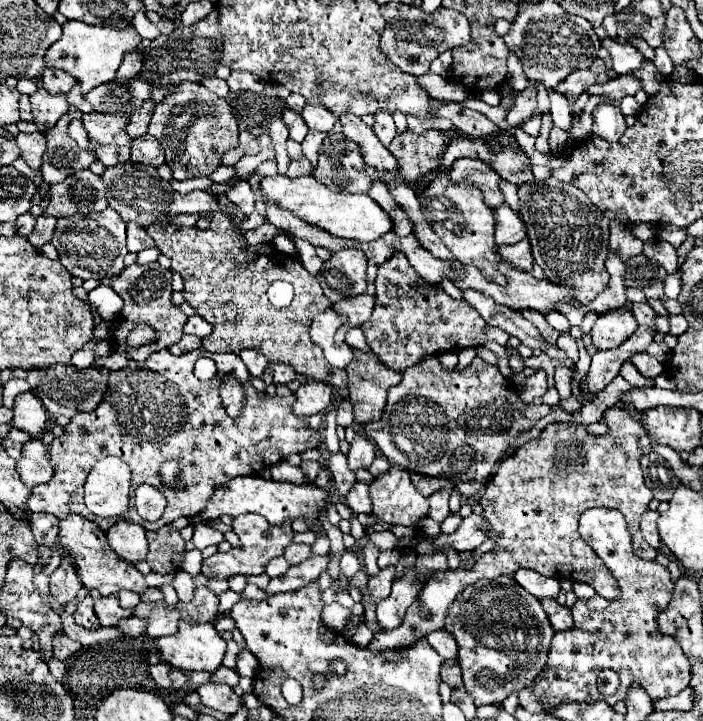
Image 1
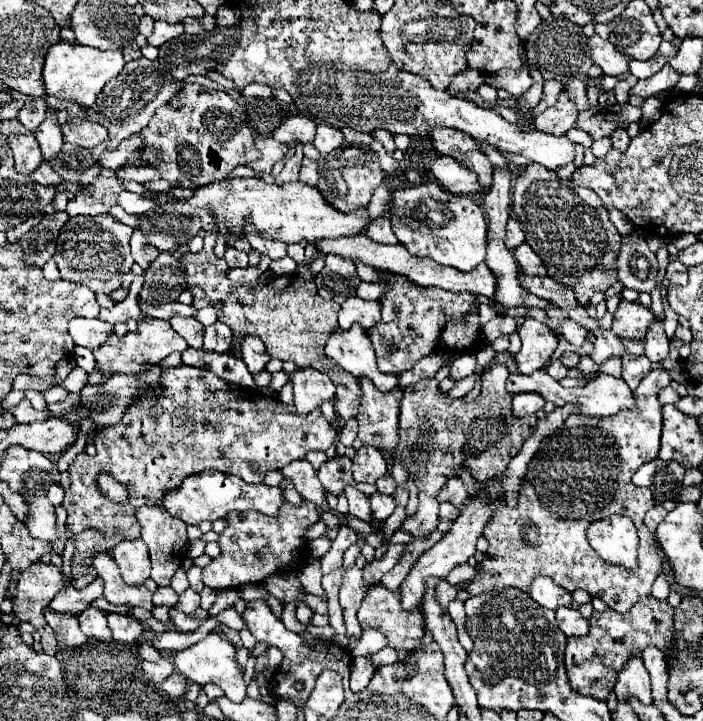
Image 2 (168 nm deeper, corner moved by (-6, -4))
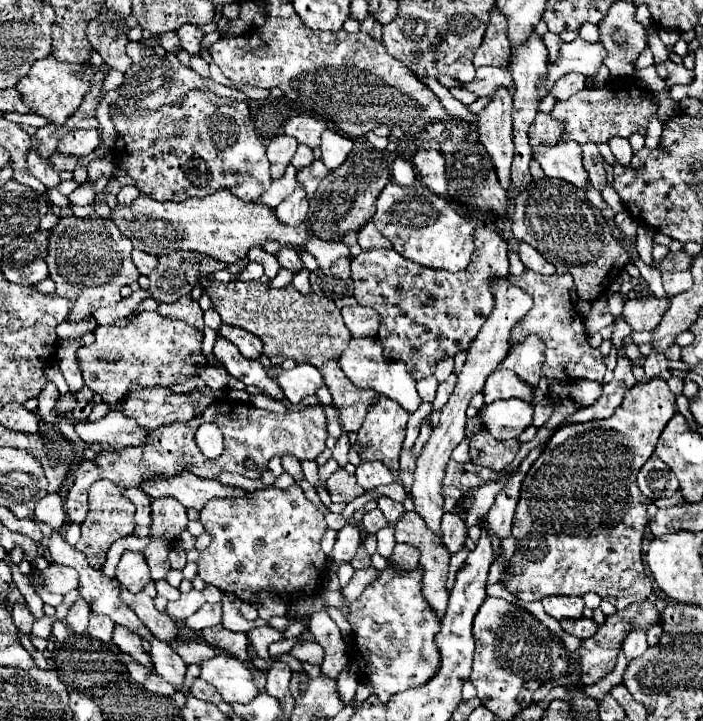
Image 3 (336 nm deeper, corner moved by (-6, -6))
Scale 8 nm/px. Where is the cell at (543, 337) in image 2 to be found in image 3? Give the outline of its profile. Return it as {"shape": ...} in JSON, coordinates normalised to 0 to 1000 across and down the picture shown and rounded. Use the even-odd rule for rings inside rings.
{"shape":[[[750,469],[750,474],[741,474],[738,480],[727,483],[721,497],[713,502],[713,510],[730,513],[738,527],[744,527],[755,538],[764,538],[772,502],[775,480],[767,474],[767,469]]]}

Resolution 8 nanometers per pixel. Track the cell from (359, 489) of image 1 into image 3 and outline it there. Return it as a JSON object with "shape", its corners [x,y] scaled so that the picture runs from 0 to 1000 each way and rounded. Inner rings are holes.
{"shape":[[[542,688],[536,696],[539,696],[539,707],[548,713],[548,718],[553,721],[553,727],[562,727],[562,724],[573,716],[573,710],[576,710],[573,699],[565,699],[565,696],[556,693],[556,691]]]}

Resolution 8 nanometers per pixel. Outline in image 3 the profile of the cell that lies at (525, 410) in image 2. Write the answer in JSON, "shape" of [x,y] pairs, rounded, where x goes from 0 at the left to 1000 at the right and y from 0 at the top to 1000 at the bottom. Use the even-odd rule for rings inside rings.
{"shape":[[[738,552],[704,555],[681,569],[684,594],[693,596],[704,610],[735,607],[750,591],[755,591],[758,563]]]}

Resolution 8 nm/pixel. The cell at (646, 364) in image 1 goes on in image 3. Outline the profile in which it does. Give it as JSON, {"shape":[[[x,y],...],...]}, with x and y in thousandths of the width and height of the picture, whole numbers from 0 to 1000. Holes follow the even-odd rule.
{"shape":[[[929,524],[920,533],[900,535],[869,580],[801,591],[787,602],[778,624],[772,624],[761,646],[750,655],[733,707],[730,743],[735,760],[724,782],[727,807],[718,807],[727,824],[744,835],[761,835],[775,827],[829,827],[846,821],[858,832],[866,832],[878,846],[889,846],[895,838],[915,835],[929,824],[929,810],[917,796],[912,771],[912,752],[920,727],[917,707],[926,693],[912,685],[906,655],[932,627],[943,594],[960,574],[960,546],[943,524]]]}

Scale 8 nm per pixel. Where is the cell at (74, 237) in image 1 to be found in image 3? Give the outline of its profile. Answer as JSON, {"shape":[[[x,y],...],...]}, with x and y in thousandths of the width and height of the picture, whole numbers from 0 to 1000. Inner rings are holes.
{"shape":[[[132,297],[124,302],[95,300],[84,305],[70,325],[70,350],[64,363],[70,369],[70,386],[81,397],[78,408],[104,419],[95,438],[98,447],[112,447],[132,438],[138,427],[166,422],[172,416],[172,397],[181,397],[198,386],[198,377],[186,361],[186,347],[186,333],[178,330],[155,302]]]}

